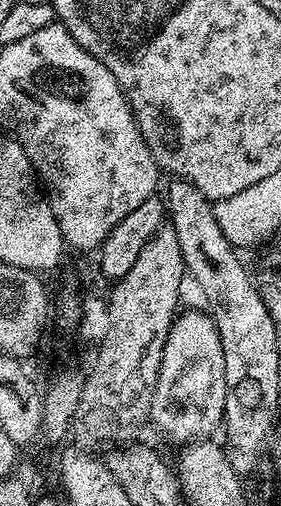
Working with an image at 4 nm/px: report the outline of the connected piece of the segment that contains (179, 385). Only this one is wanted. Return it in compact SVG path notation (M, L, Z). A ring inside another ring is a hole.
M179 311L161 344L162 361L156 365L158 384L166 384L166 388L170 388L170 392L182 400L182 404L224 410L227 389L225 352L215 317L210 312Z

